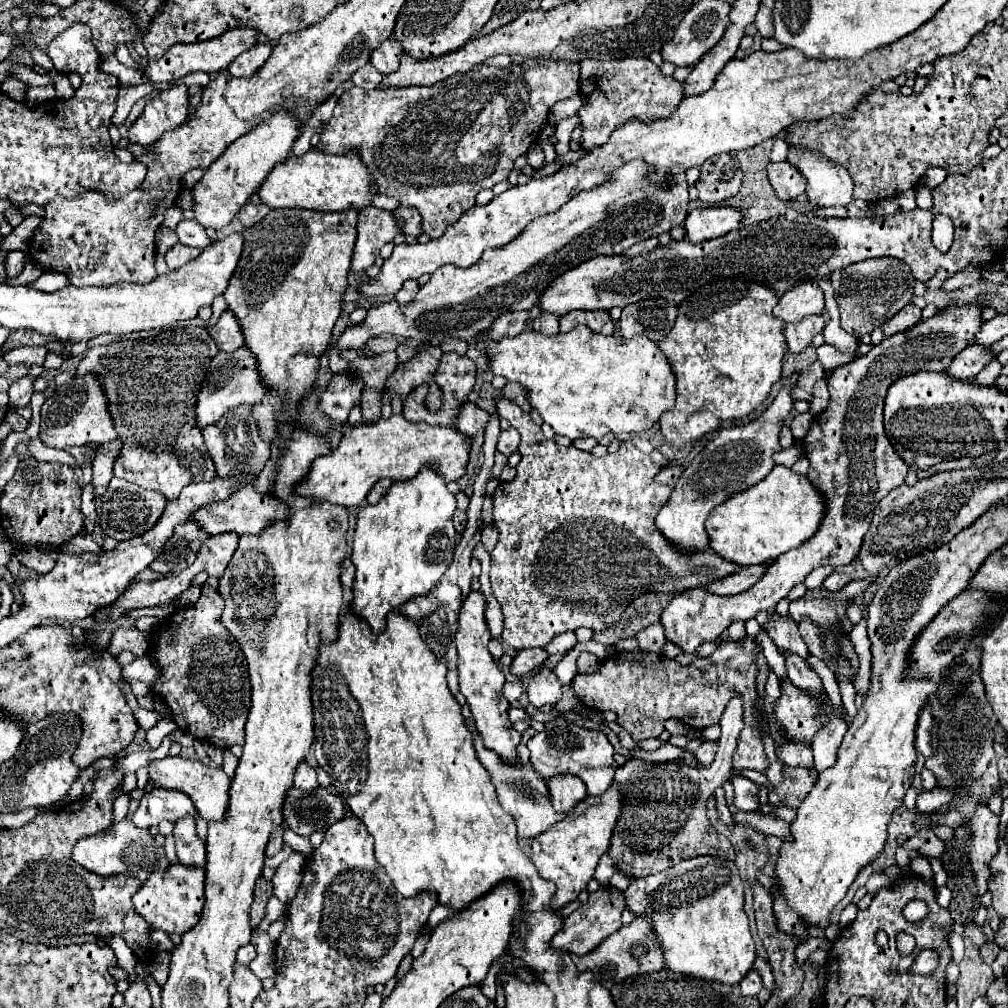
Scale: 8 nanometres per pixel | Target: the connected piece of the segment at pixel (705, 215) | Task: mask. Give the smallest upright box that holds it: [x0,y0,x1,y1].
[685,206,741,242]

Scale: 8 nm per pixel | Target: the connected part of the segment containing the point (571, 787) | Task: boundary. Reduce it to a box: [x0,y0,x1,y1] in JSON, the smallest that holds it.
[547,774,587,812]

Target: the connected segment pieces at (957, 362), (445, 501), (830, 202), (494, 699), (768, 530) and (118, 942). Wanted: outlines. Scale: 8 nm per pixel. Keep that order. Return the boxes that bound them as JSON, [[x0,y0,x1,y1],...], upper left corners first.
[[947,346,995,380],[349,468,455,632],[789,148,853,206],[455,592,521,760],[707,464,827,566],[105,936,137,984]]

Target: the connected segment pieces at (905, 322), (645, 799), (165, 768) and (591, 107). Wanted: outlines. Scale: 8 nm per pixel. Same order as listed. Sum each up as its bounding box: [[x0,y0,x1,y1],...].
[[881,304,921,336],[607,694,743,878],[147,756,231,820],[577,58,683,150]]

